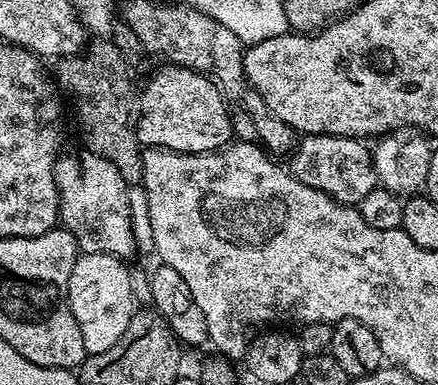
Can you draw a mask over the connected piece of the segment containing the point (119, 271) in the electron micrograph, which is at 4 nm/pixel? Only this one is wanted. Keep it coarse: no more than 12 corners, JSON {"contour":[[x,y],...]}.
{"contour":[[79,255],[68,303],[88,354],[122,338],[136,311],[132,272]]}

